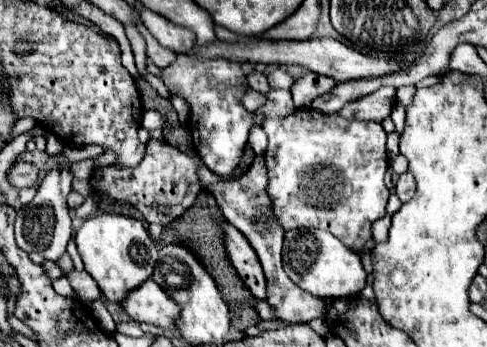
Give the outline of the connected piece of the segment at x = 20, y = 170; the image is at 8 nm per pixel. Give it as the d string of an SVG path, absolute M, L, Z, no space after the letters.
M17 161L9 175L9 183L13 187L35 187L37 181L39 181L39 169L33 163Z

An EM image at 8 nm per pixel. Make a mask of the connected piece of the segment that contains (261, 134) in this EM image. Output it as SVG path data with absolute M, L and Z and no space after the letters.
M259 125L249 133L249 145L253 147L253 151L257 155L265 153L265 149L267 149L267 135L265 135L265 131Z

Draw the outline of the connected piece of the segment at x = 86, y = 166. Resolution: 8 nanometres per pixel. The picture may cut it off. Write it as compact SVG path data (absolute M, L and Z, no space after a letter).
M85 159L71 165L74 177L80 180L89 179L92 175L92 159Z

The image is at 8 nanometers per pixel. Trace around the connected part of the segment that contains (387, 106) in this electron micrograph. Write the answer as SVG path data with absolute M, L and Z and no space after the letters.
M381 87L359 101L347 103L339 115L345 119L365 119L365 121L383 121L391 115L391 109L395 105L395 89L393 87Z

